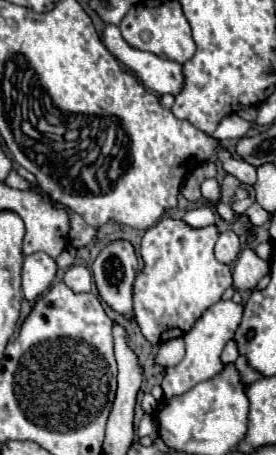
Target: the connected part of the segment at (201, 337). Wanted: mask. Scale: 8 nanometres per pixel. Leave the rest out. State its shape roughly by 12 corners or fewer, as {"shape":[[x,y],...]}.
{"shape":[[220,300],[184,336],[186,356],[166,370],[164,398],[224,370],[220,354],[242,304]]}

